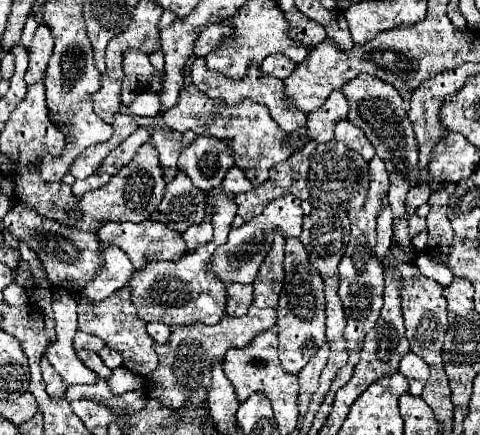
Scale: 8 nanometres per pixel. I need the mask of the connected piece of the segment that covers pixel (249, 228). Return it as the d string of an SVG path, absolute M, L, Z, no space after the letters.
M283 194L281 198L275 198L273 202L269 202L265 206L263 214L259 214L253 220L247 220L243 226L231 230L227 244L223 244L221 248L215 250L215 254L209 262L209 270L213 270L213 274L217 274L217 278L221 278L221 282L225 282L225 288L229 288L233 282L243 282L243 284L253 282L259 272L259 266L263 264L265 256L269 254L273 232L275 230L283 232L283 238L299 236L301 218L303 218L303 210L301 210L301 200L297 196Z

